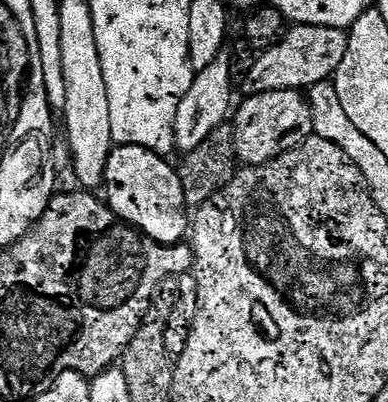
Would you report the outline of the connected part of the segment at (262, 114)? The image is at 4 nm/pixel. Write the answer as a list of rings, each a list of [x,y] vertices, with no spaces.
[[[293,88],[273,90],[265,94],[247,96],[244,101],[240,108],[238,105],[233,116],[235,155],[244,165],[267,164],[315,135],[311,106],[302,91]]]

